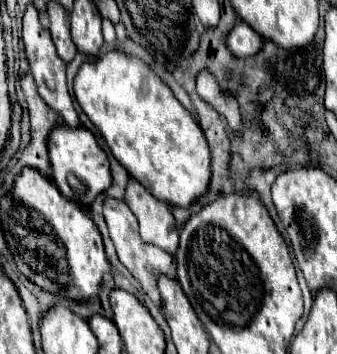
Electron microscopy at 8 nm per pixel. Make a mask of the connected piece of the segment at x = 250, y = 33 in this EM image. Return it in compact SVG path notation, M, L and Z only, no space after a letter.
M244 21L238 23L230 35L228 35L228 47L230 51L240 57L240 59L246 59L246 57L252 57L254 53L258 53L264 45L264 37L258 35L250 25L246 25Z

